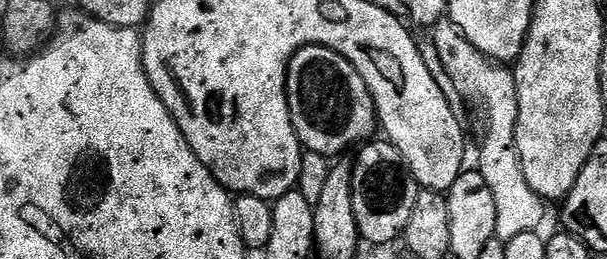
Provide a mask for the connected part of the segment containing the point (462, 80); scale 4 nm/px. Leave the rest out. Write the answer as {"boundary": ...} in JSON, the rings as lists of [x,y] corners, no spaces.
{"boundary":[[[446,17],[431,28],[433,51],[437,54],[436,66],[445,70],[444,78],[453,82],[453,87],[465,99],[481,106],[485,114],[485,136],[481,139],[481,164],[479,170],[483,181],[495,197],[495,236],[509,243],[511,237],[538,230],[545,219],[546,200],[539,197],[527,185],[515,145],[515,129],[519,121],[519,93],[512,70],[506,64],[489,59]]]}

